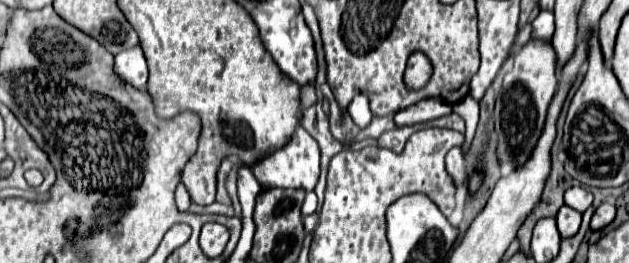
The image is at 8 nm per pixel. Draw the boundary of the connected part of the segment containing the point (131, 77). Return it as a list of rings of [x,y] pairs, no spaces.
[[[140,45],[126,49],[114,57],[114,75],[124,83],[130,83],[132,87],[144,91],[148,81],[148,67]]]

